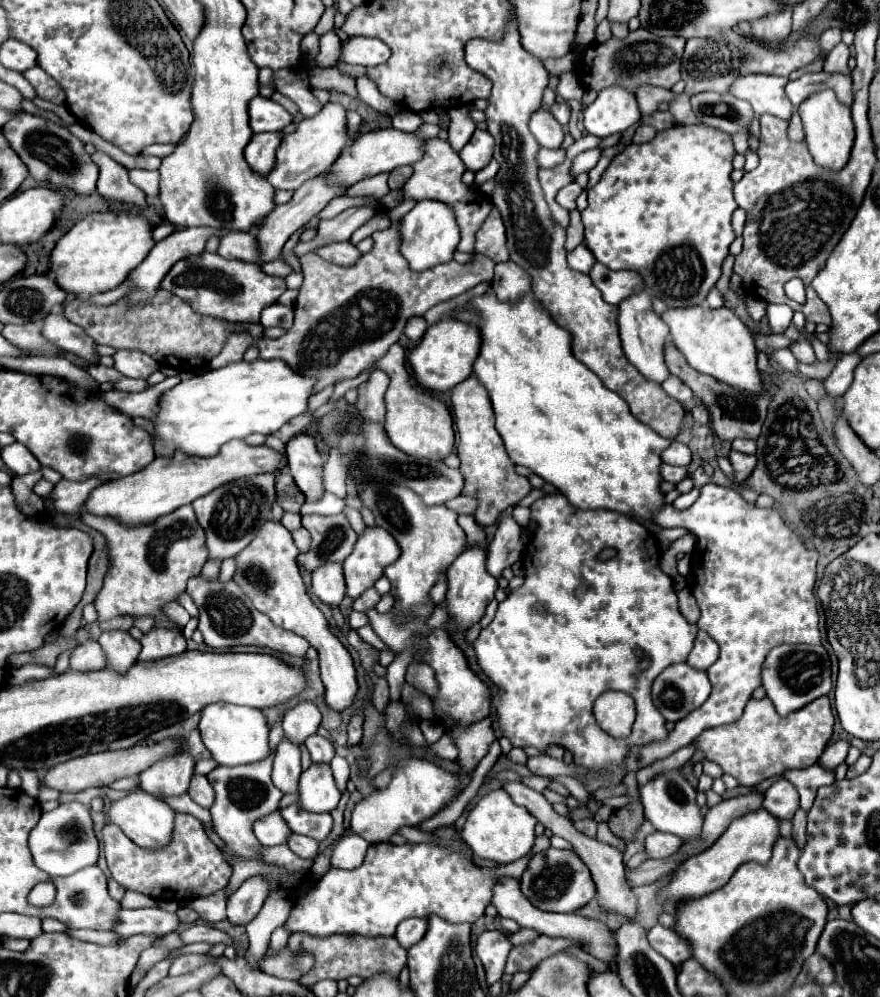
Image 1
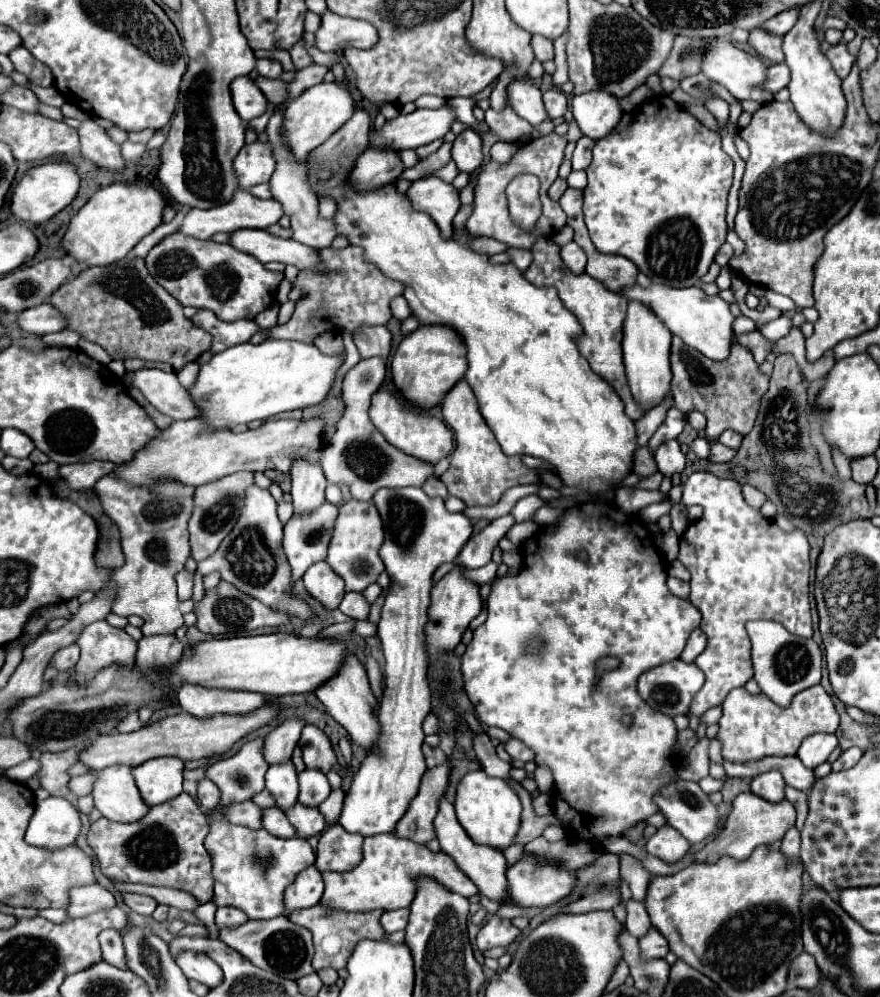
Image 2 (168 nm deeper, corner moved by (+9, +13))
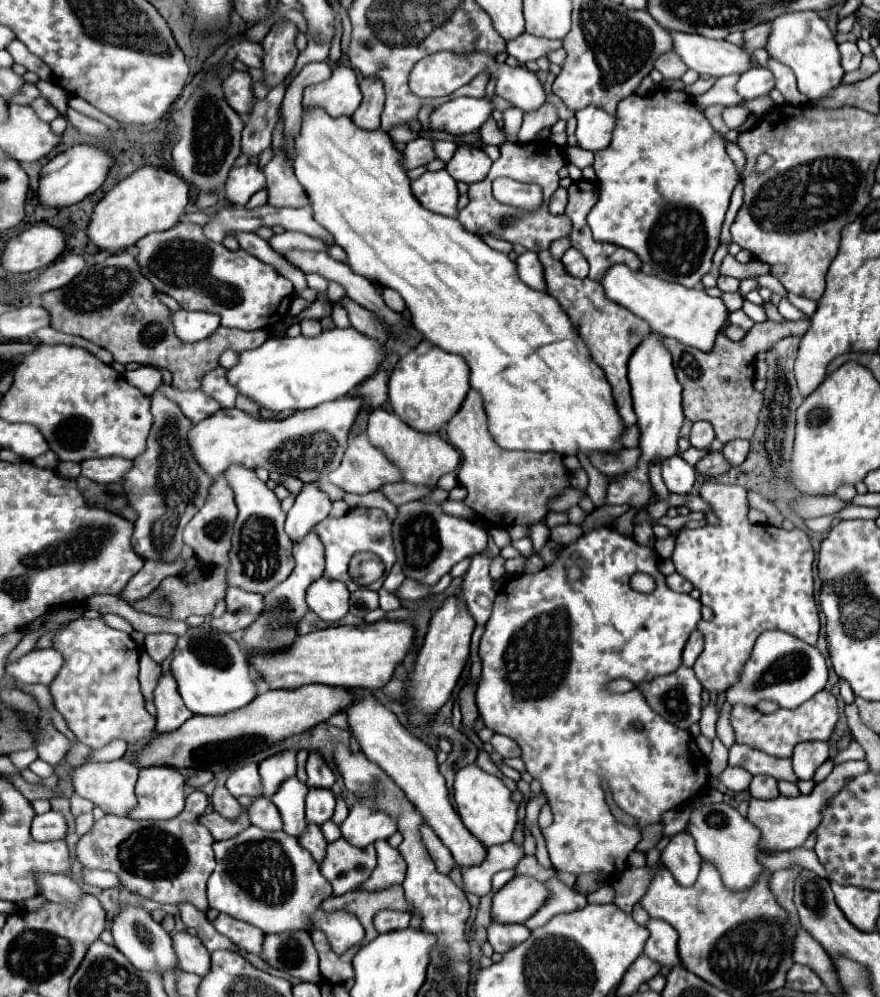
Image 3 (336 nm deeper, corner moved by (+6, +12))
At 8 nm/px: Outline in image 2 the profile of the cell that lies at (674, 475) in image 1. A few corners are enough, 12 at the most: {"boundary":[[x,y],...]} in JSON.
{"boundary":[[637,448],[631,472],[651,476],[657,472],[649,448]]}

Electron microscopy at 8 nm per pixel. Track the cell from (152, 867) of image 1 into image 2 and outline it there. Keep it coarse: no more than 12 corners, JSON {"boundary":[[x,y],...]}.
{"boundary":[[183,792],[87,832],[107,878],[213,896],[209,822]]}

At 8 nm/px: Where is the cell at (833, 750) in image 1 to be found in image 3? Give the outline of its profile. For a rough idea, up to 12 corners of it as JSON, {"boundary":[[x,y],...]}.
{"boundary":[[828,741],[798,743],[792,755],[798,779],[812,779],[830,757]]}

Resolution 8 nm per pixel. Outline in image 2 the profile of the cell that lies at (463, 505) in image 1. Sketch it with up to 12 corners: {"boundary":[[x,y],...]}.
{"boundary":[[429,476],[421,488],[429,496],[449,496],[439,478]]}

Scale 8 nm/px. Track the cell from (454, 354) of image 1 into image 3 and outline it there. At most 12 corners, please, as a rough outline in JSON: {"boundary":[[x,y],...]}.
{"boundary":[[420,341],[396,363],[392,409],[416,431],[450,421],[470,389],[458,355]]}

